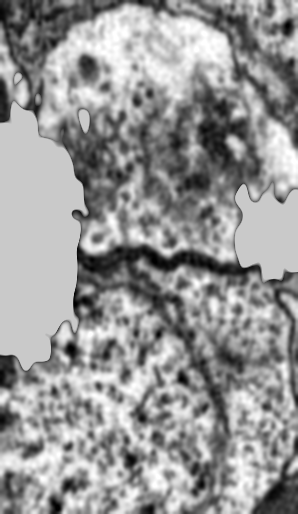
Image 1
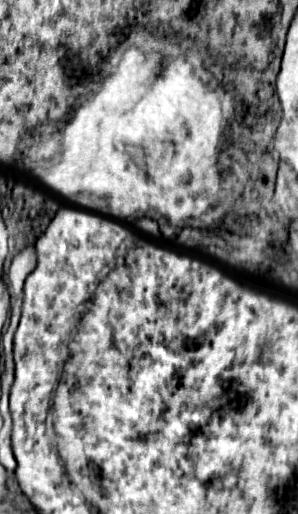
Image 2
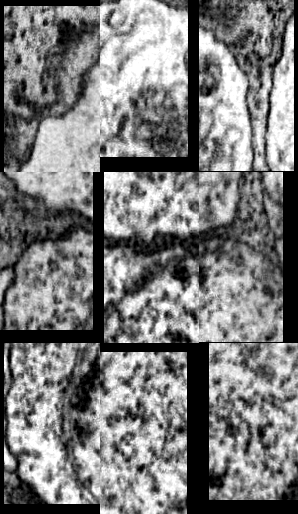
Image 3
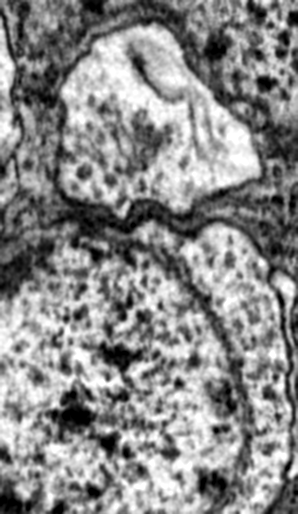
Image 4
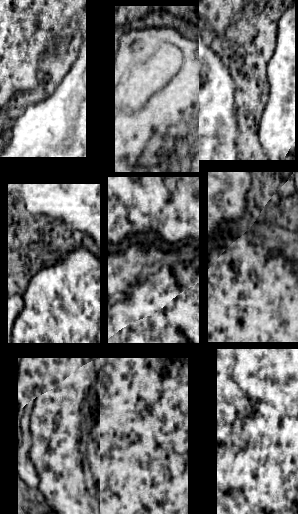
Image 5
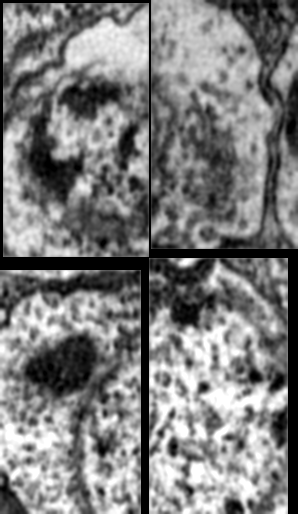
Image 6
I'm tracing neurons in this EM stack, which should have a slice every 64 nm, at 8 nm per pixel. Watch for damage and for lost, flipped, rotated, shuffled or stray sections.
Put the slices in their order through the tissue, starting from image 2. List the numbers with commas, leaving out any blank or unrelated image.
2, 4, 5, 3, 1, 6

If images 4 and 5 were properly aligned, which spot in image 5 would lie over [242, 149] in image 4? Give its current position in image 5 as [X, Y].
[32, 142]

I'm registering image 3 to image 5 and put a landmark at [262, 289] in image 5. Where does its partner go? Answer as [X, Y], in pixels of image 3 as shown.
[230, 298]

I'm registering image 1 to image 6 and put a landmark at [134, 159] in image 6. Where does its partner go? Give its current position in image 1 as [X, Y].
[166, 157]

